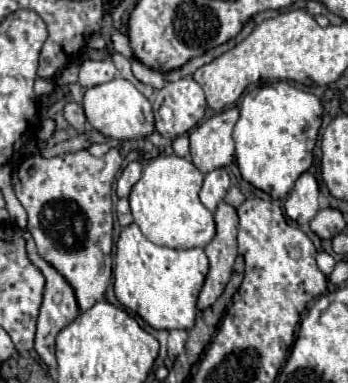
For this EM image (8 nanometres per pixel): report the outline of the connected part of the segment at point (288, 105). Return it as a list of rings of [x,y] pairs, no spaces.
[[[273,82],[249,90],[241,100],[241,116],[232,134],[235,162],[243,180],[271,198],[285,198],[295,180],[313,164],[313,148],[323,124],[321,114],[321,100],[292,82]]]

